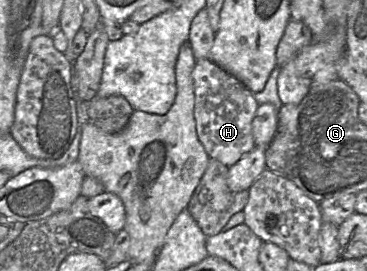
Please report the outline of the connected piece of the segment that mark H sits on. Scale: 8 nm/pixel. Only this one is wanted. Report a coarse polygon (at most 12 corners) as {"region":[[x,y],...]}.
{"region":[[208,58],[193,82],[198,139],[231,167],[255,147],[259,104]]}

